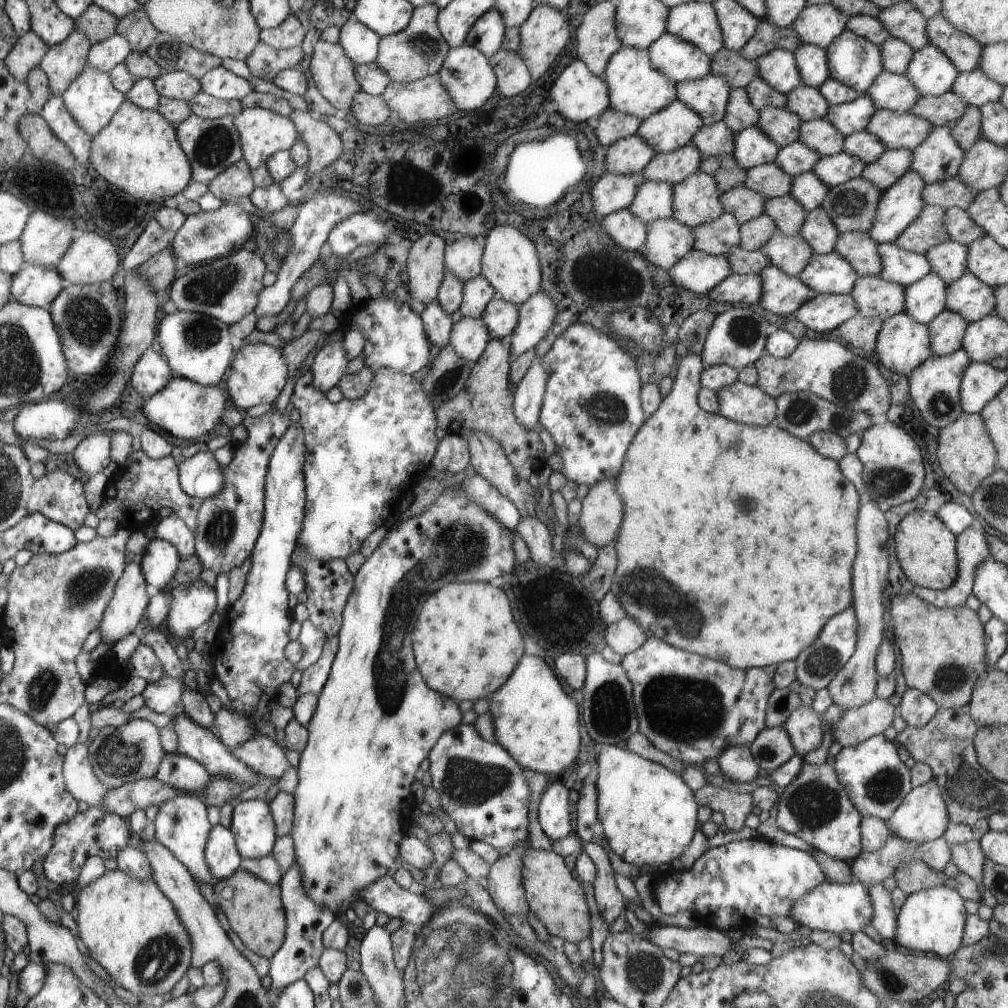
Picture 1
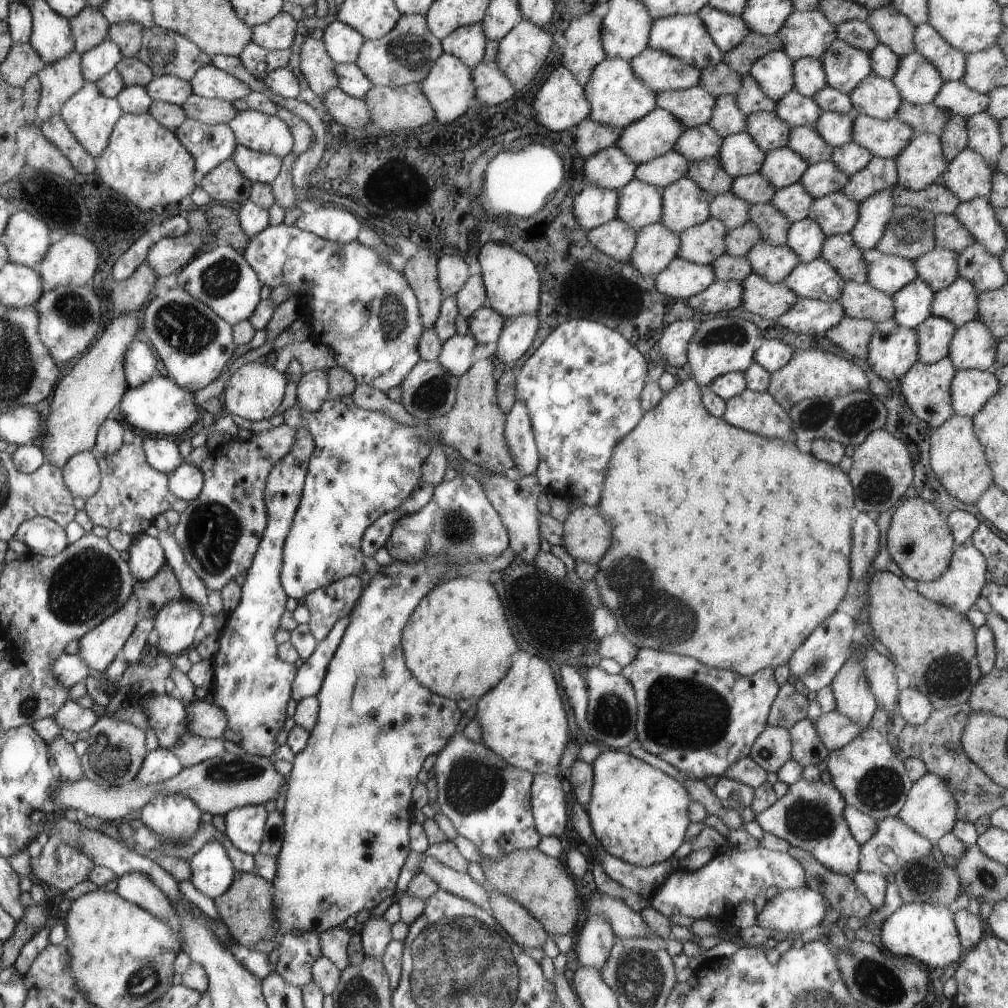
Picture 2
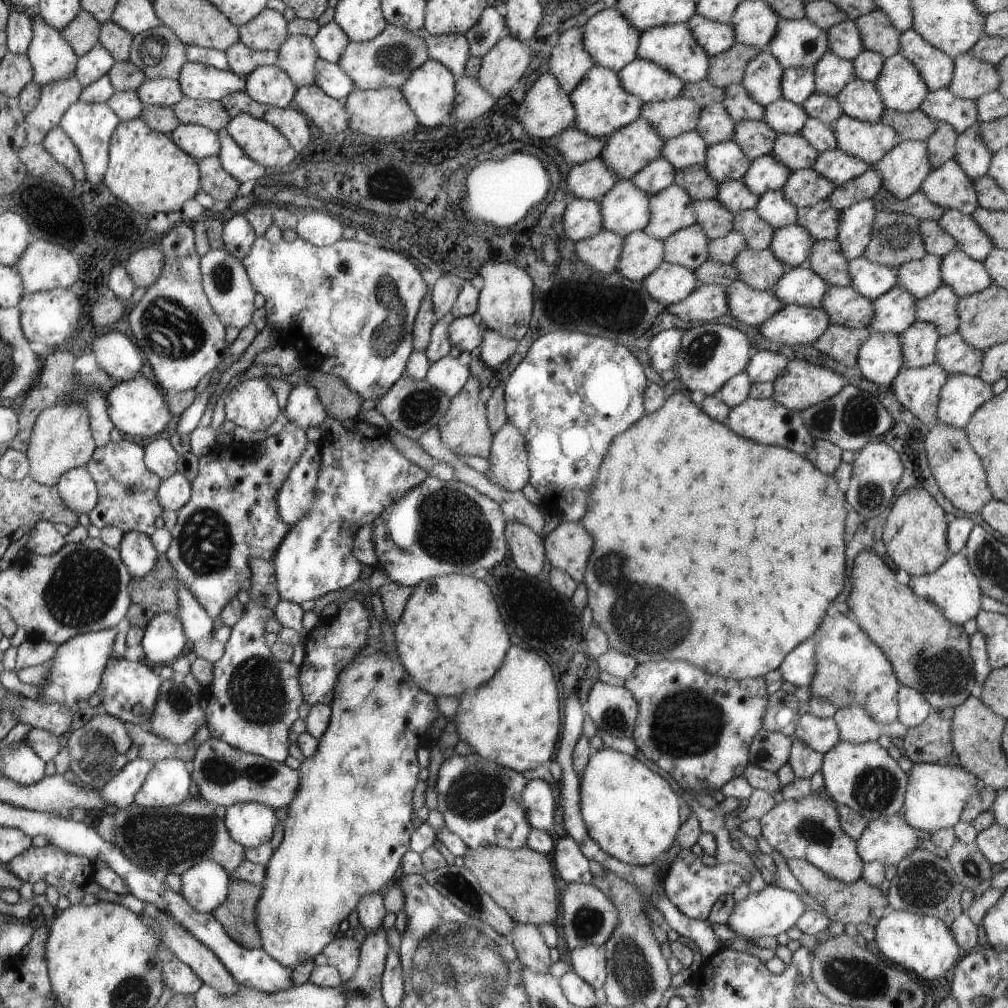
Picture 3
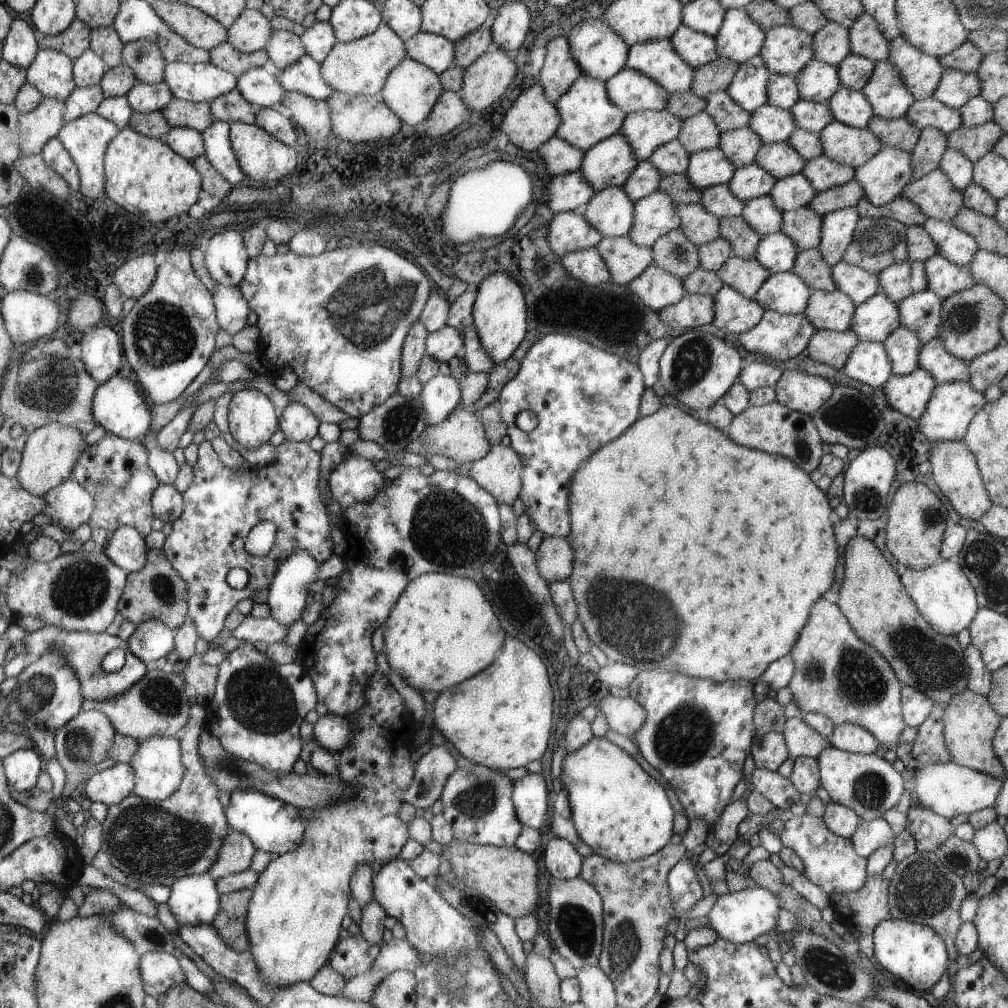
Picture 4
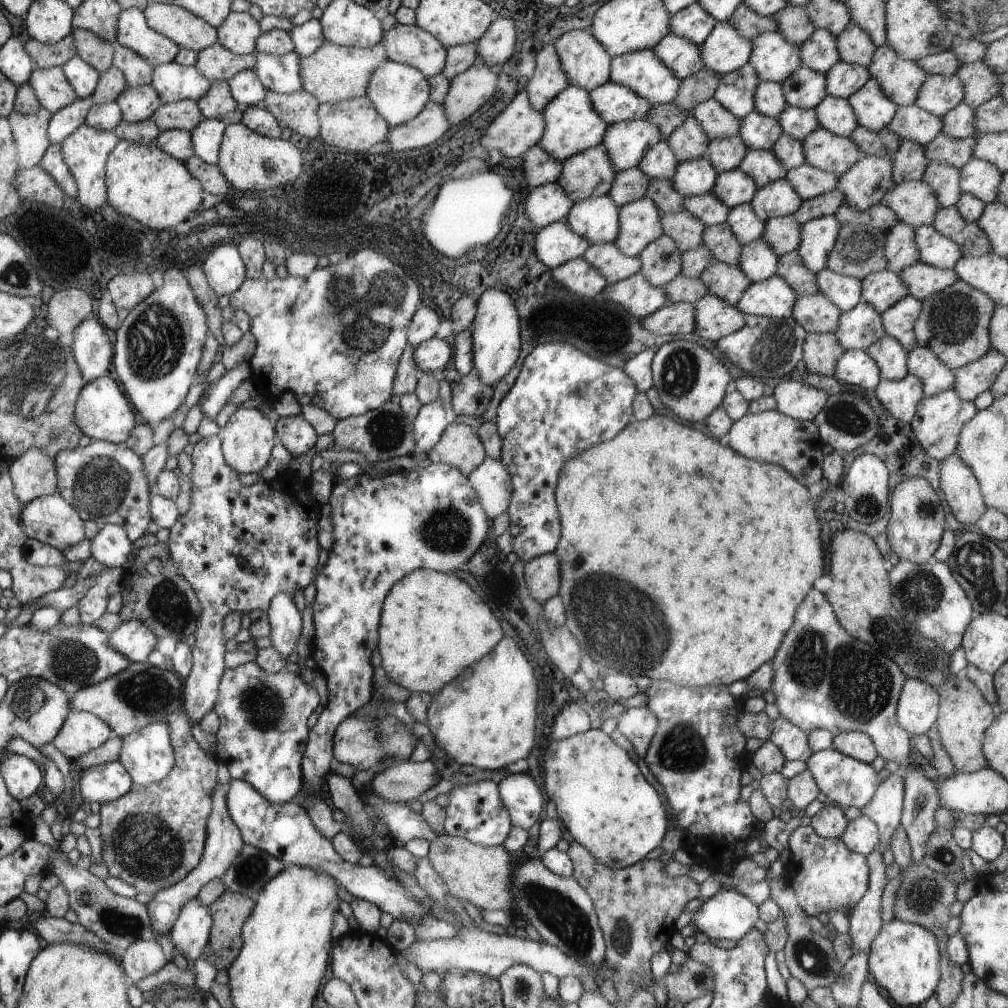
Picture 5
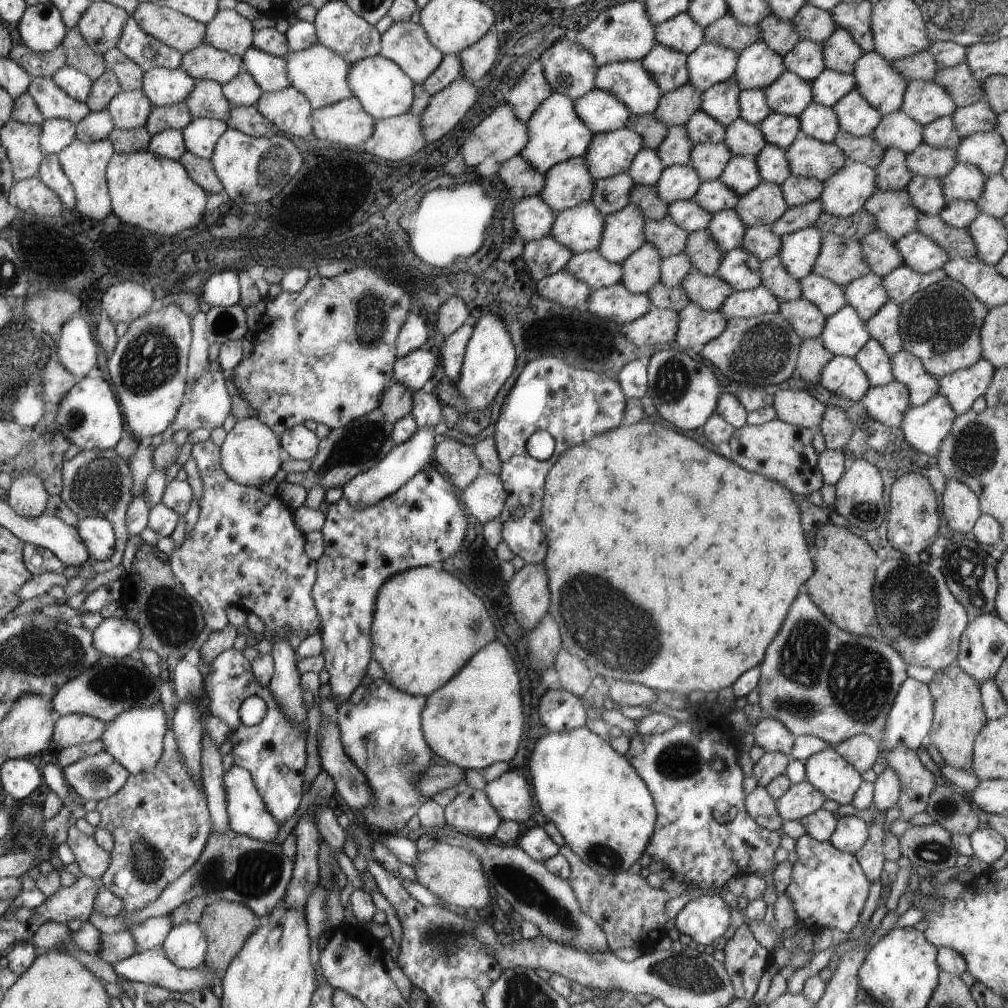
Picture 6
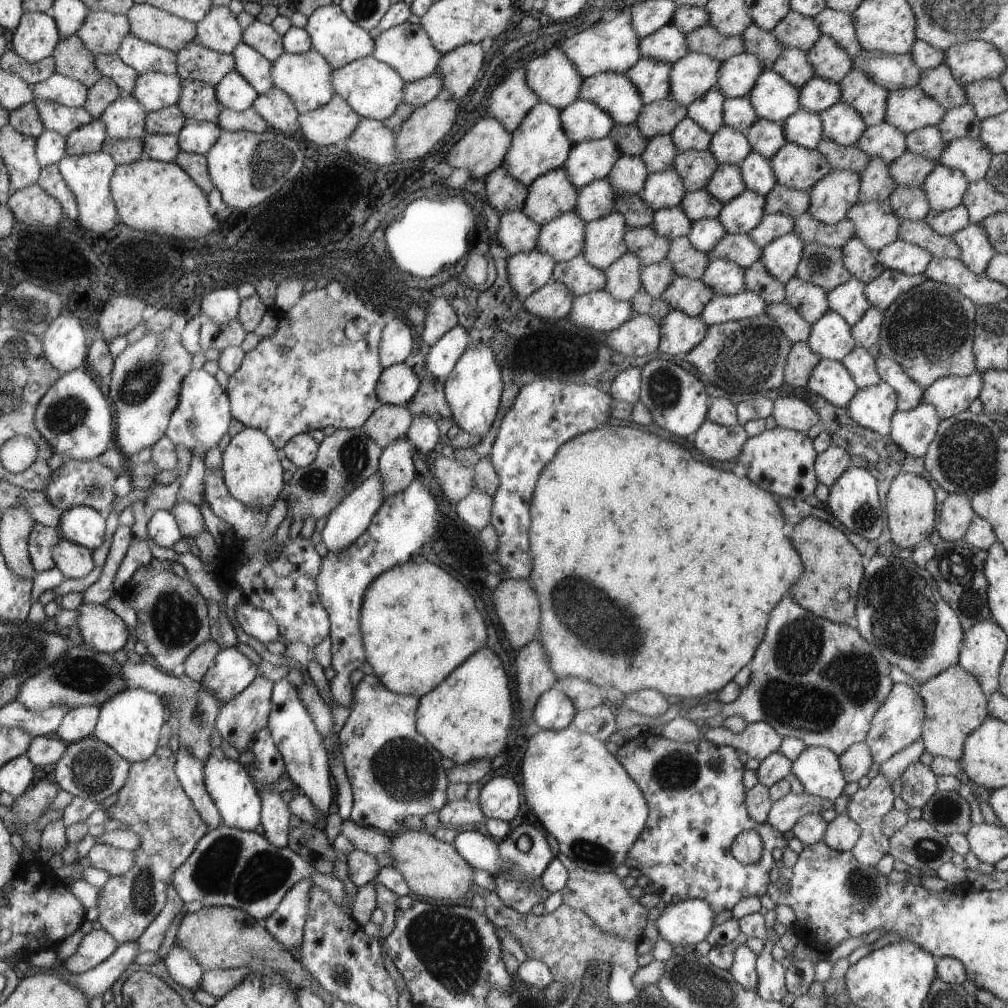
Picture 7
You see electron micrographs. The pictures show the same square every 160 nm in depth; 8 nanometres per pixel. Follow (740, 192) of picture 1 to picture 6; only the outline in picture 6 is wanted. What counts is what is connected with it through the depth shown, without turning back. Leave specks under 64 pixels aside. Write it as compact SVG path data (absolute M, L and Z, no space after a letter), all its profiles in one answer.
M666 215L662 220L646 219L643 228L645 244L653 244L662 259L680 254L687 243L688 233Z

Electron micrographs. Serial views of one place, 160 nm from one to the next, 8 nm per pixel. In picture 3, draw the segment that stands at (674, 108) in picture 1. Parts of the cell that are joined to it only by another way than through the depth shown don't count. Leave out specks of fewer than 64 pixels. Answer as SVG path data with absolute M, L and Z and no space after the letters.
M639 118L606 139L601 158L620 179L631 180L650 161L661 156L665 138L648 120Z

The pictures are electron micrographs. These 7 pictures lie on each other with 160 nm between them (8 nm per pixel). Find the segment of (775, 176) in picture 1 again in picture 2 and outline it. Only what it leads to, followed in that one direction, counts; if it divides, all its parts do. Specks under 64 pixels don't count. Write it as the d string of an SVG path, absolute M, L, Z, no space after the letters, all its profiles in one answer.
M758 172L733 178L729 191L750 206L769 203L776 189Z

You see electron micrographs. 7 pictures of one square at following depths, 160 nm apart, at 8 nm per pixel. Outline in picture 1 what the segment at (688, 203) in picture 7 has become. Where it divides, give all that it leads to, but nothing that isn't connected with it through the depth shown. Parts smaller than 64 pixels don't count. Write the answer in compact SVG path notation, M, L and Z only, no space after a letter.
M794 141L778 149L774 164L786 171L786 174L793 179L802 173L812 171L820 157L809 146L802 144L800 141Z

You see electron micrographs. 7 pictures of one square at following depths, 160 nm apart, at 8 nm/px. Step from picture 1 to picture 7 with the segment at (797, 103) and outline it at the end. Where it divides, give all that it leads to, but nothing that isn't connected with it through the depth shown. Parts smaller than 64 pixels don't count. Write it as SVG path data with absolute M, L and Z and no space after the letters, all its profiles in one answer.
M723 126L709 142L709 152L715 160L722 164L734 164L736 166L750 155L752 148L744 133Z

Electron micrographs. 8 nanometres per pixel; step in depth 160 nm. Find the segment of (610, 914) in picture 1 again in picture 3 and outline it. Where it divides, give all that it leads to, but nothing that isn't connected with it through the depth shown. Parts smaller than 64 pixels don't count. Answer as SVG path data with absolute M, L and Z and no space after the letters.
M582 944L579 949L572 951L568 961L572 970L585 980L596 992L601 993L606 982L607 968L603 947Z

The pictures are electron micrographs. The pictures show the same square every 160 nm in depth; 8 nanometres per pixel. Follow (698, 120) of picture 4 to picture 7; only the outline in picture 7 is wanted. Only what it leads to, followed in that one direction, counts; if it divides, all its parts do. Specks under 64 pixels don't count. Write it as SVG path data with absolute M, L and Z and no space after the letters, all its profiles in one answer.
M657 135L648 140L644 153L639 158L648 166L648 172L656 173L674 168L677 154L669 135Z

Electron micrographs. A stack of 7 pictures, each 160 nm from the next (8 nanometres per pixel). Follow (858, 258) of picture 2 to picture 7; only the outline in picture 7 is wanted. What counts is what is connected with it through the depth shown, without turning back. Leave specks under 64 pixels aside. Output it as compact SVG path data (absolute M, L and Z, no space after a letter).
M760 260L746 269L744 280L746 280L746 291L750 290L758 294L760 298L764 298L764 302L768 302L768 305L782 303L786 300L784 284L778 282L778 278L770 276Z

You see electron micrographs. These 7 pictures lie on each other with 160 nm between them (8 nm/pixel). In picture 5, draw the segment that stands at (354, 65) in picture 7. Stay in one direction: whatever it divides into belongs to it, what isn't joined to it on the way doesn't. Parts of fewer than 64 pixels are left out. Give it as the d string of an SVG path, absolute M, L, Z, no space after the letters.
M388 60L378 66L376 72L370 77L365 96L372 100L376 110L386 118L386 122L395 127L420 114L426 103L430 101L431 88L428 76L421 70Z

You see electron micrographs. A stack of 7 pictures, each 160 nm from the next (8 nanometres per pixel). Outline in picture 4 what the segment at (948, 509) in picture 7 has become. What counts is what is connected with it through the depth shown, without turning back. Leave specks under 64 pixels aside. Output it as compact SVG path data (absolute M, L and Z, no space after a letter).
M942 441L933 444L930 451L929 462L932 466L936 484L948 498L954 510L964 518L979 520L979 518L993 505L985 489L985 484L978 468L976 458L968 445L962 441Z

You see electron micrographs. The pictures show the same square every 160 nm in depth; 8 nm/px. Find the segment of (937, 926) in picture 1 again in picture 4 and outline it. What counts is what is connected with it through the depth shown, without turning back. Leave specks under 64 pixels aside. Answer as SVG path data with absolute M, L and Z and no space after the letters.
M888 918L872 930L873 958L878 966L893 974L898 982L913 992L924 994L932 989L948 968L949 956L944 941L929 926Z

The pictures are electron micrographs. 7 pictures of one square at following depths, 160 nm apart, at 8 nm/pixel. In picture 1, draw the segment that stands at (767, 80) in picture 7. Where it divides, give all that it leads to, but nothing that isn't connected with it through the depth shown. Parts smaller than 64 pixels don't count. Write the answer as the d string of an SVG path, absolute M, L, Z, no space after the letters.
M845 30L827 46L829 78L864 94L883 71L881 48Z

